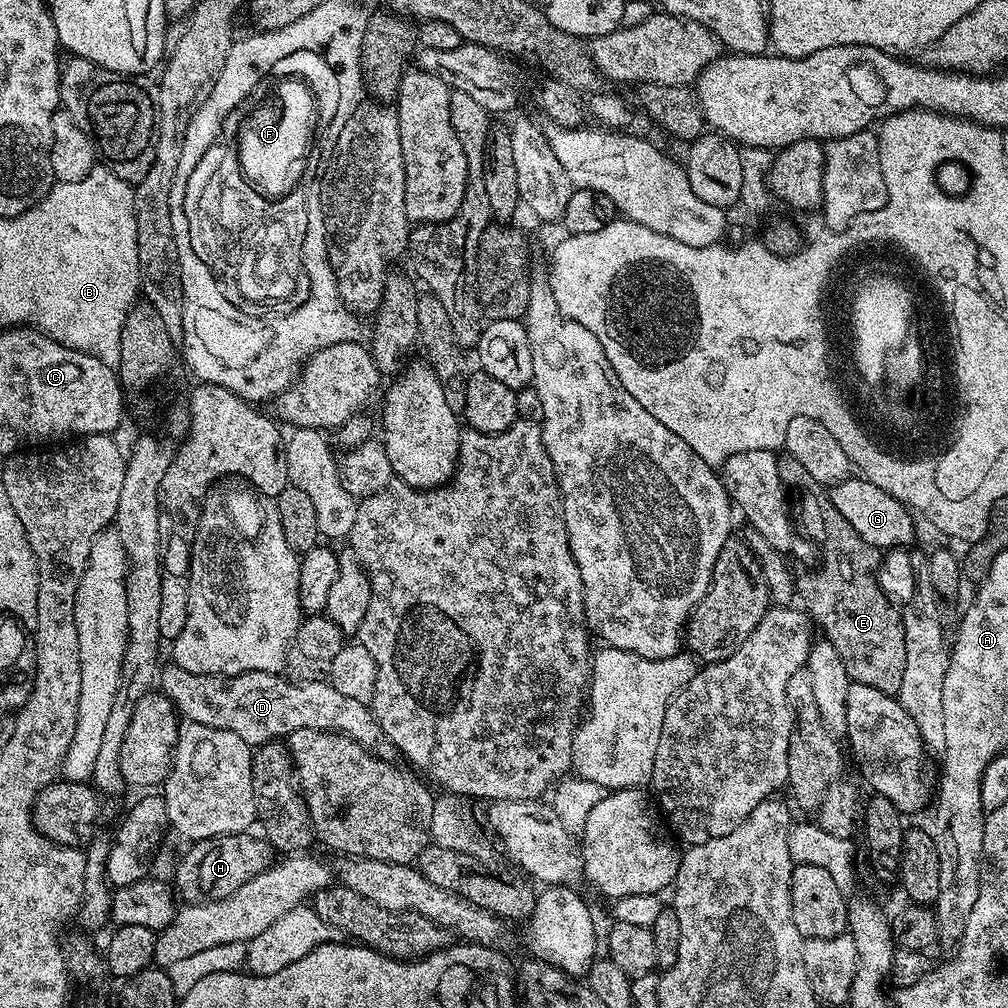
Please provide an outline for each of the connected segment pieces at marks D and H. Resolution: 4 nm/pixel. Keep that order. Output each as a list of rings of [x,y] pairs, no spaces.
[[[169,663],[167,667],[159,669],[158,688],[172,701],[173,708],[185,721],[202,726],[214,726],[218,730],[230,730],[230,734],[238,734],[238,738],[242,738],[242,742],[250,746],[287,738],[294,730],[307,728],[316,728],[320,732],[341,732],[343,736],[348,736],[369,750],[375,749],[376,743],[381,743],[382,733],[380,727],[376,725],[371,707],[354,698],[346,698],[346,694],[338,694],[338,690],[334,690],[334,686],[324,680],[301,684],[275,672],[244,672],[241,676],[207,676],[190,674],[190,670],[182,670],[174,663]]]
[[[237,834],[195,841],[189,847],[192,849],[176,864],[174,888],[179,899],[184,902],[224,899],[243,883],[262,874],[274,863],[274,849],[267,839],[259,839],[255,840],[252,834]]]

